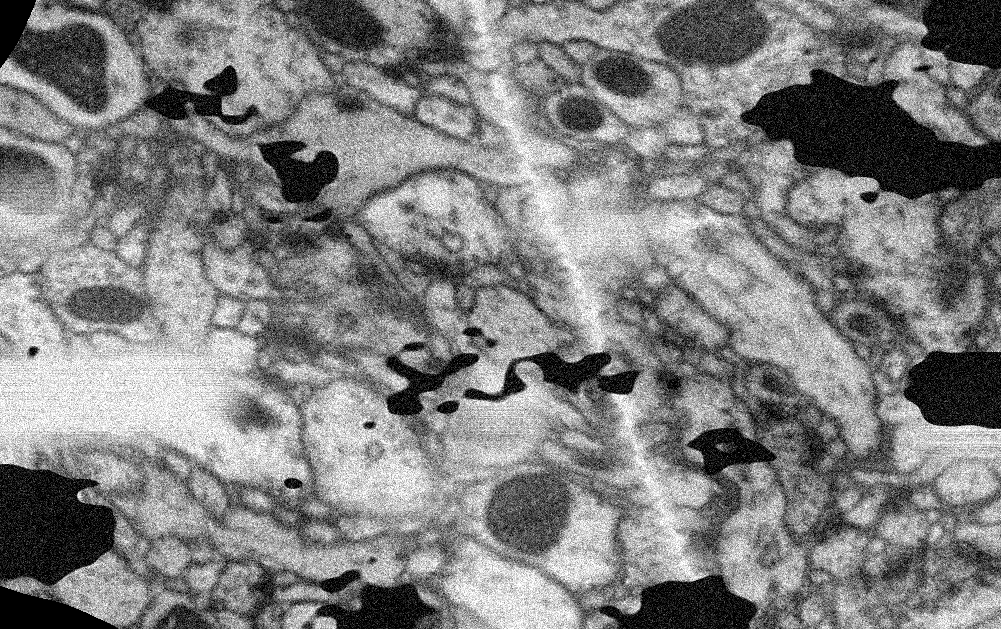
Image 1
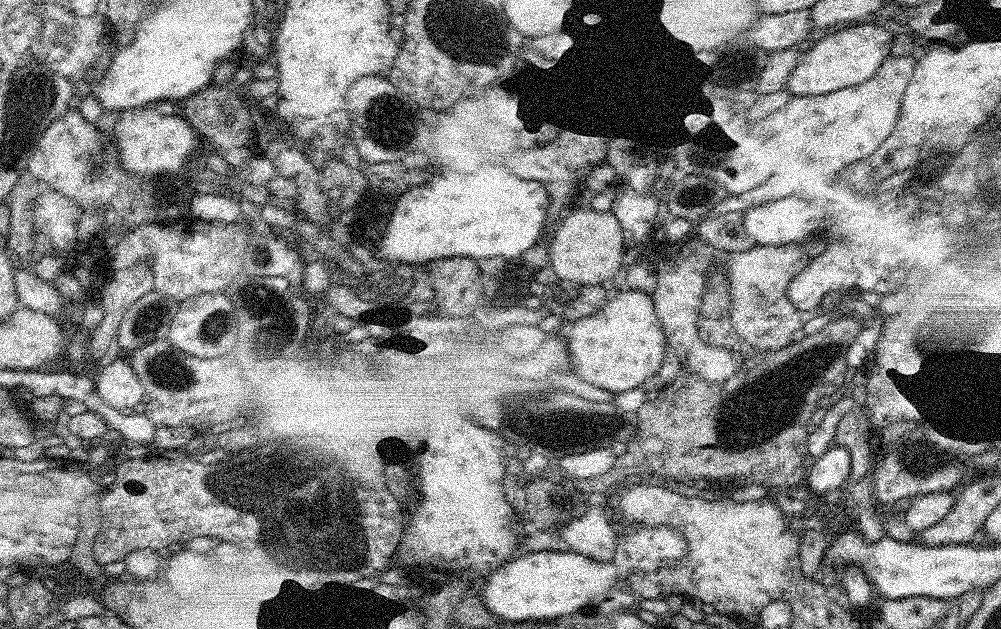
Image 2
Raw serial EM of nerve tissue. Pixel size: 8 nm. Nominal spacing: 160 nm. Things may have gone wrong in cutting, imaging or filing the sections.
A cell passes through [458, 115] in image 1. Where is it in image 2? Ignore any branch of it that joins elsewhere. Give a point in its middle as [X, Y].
[781, 222]

